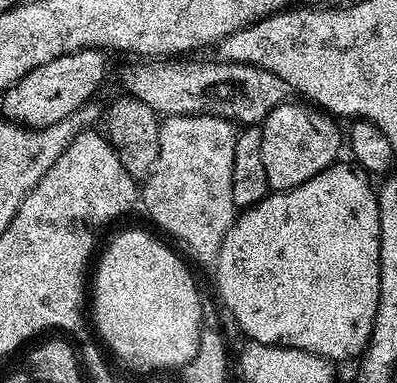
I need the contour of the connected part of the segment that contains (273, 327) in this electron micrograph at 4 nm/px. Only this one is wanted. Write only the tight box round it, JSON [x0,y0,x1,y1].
[216,163,380,363]

